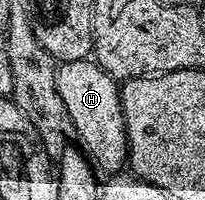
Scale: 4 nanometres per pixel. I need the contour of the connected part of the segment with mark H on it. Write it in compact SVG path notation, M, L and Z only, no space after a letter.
M93 59L63 61L57 66L57 71L56 87L59 88L60 97L68 109L68 114L72 117L72 123L75 124L74 137L82 153L85 154L92 166L99 170L102 168L106 175L121 174L128 165L128 139L124 127L124 111L122 110L122 94L119 82L108 76Z

